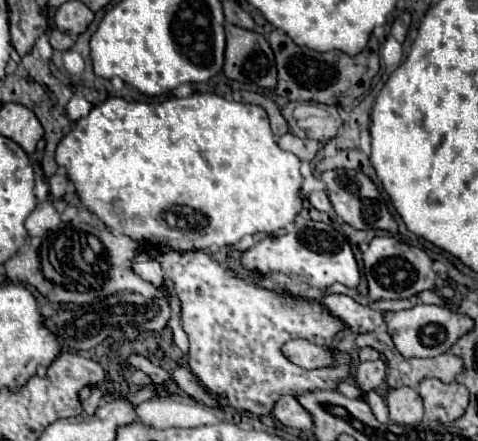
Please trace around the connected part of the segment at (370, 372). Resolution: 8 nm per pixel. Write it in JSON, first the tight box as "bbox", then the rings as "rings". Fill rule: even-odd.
{"bbox":[354,359,386,393],"rings":[[[382,359],[360,363],[358,369],[354,371],[354,377],[364,393],[368,393],[370,389],[376,389],[384,381],[384,375],[386,375],[386,365]]]}

